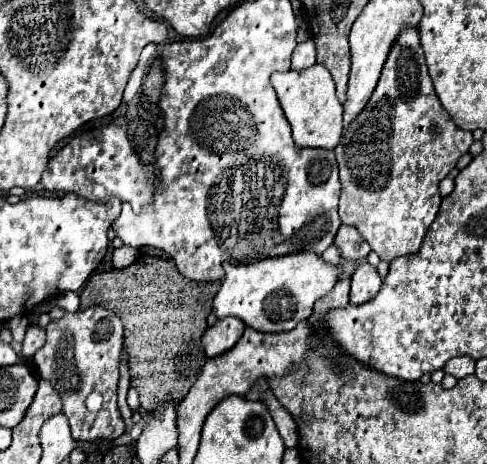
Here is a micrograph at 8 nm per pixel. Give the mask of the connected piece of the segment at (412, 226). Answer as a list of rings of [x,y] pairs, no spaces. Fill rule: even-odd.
[[[405,26],[389,50],[389,58],[385,60],[381,78],[365,110],[351,122],[347,134],[343,134],[339,146],[335,148],[341,178],[341,222],[355,226],[381,260],[389,262],[405,254],[417,254],[421,240],[429,224],[435,220],[441,204],[439,182],[455,168],[457,160],[467,154],[471,144],[471,132],[455,126],[433,90],[419,44],[419,30]]]

